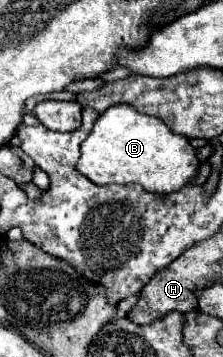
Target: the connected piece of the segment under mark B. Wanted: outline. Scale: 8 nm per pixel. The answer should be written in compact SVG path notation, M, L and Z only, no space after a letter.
M114 105L96 119L92 133L80 145L80 159L76 163L76 169L96 185L138 183L146 191L152 191L152 193L174 193L174 191L190 185L194 181L194 177L198 175L200 161L198 161L196 153L198 151L190 145L190 139L182 137L178 133L172 133L164 125L162 119L138 113L132 105Z

